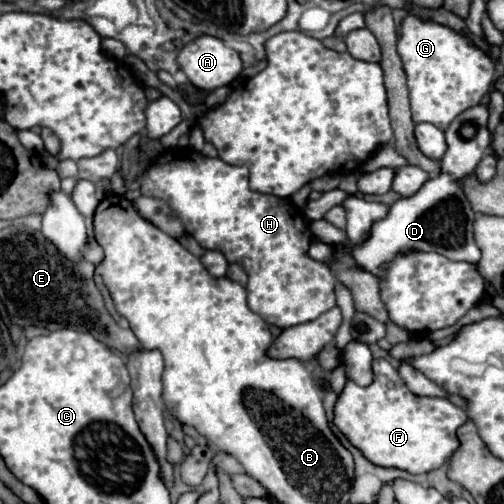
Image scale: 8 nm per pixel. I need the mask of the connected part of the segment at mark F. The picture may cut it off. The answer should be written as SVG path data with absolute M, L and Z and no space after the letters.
M376 358L372 362L374 380L370 386L358 386L354 380L348 380L344 390L338 394L334 404L334 424L348 438L352 446L356 446L372 464L382 468L400 468L410 474L426 474L430 470L440 468L452 452L458 448L456 428L466 422L466 412L454 406L446 398L422 398L408 390L398 370L384 358Z

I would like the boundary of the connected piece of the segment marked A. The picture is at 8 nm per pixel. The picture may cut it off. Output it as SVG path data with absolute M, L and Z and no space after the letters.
M200 36L200 38L188 42L178 52L178 66L196 88L206 90L206 92L212 92L212 90L216 90L220 86L232 84L242 72L240 54L236 50L232 50L232 48L226 48L224 42L220 38L214 38L214 36Z

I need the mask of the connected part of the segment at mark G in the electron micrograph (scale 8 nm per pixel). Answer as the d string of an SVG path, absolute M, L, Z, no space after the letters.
M408 14L402 20L398 54L404 62L410 88L412 120L416 124L430 122L436 128L446 130L458 114L476 106L490 90L494 62L482 50L472 46L466 36L460 36L446 26L424 22L418 16Z

